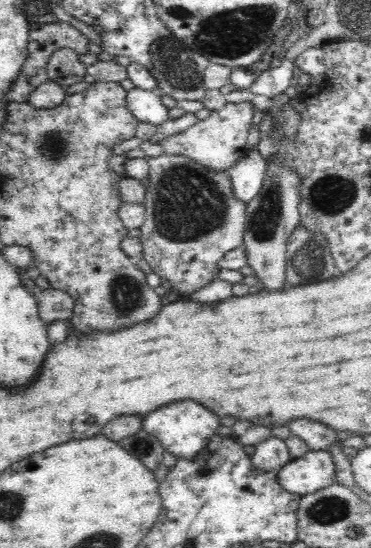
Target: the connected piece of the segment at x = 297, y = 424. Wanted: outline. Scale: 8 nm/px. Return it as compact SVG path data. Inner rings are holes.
M294 419L288 423L290 431L294 433L300 440L304 441L309 450L329 450L334 443L342 443L338 440L336 431L324 423L318 421L310 421L310 419Z

